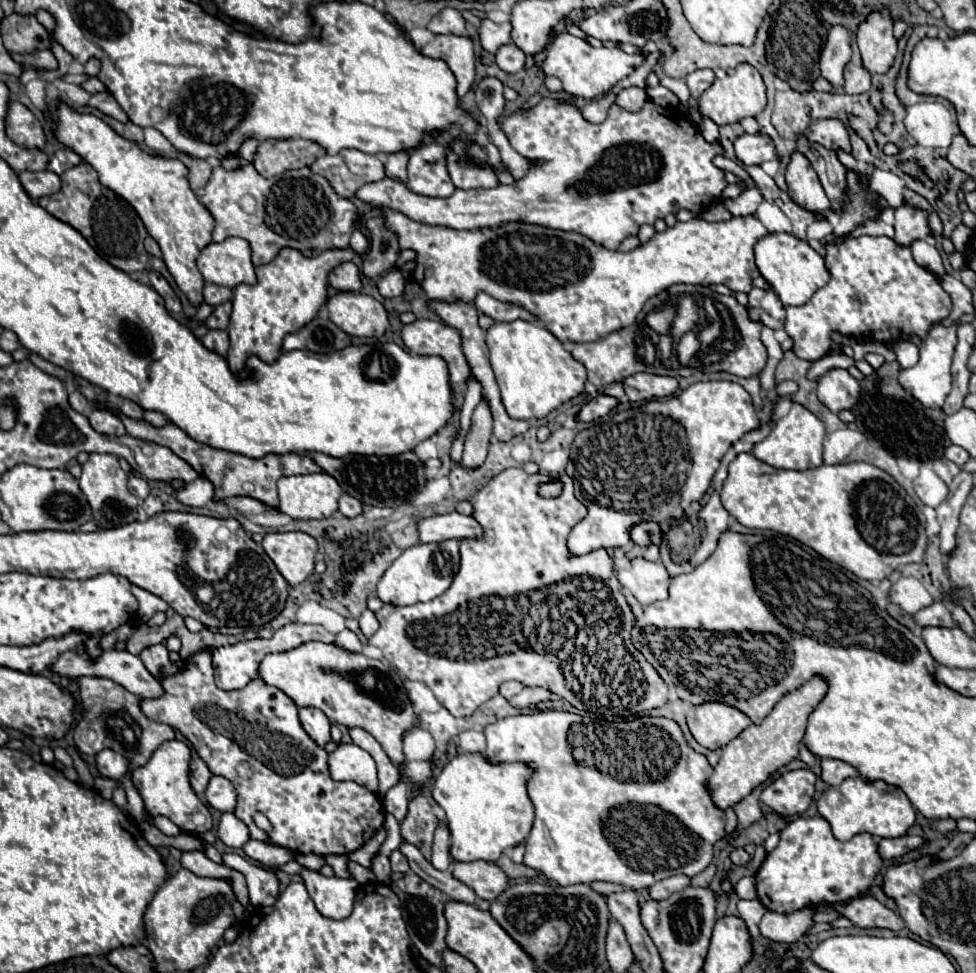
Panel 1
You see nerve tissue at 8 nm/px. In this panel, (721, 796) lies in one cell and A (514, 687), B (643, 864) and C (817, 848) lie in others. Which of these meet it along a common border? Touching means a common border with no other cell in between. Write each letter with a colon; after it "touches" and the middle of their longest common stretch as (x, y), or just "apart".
A: apart
B: touches (709, 793)
C: apart

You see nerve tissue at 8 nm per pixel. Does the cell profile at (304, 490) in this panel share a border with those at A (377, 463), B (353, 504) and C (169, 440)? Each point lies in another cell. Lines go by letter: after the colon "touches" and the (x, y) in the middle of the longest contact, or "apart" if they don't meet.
A: touches (335, 480)
B: touches (337, 502)
C: touches (289, 475)

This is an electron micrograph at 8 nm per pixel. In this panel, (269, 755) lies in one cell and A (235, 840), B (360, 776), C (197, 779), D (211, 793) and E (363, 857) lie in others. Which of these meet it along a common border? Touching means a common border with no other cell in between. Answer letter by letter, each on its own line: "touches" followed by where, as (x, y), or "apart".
A: touches (243, 822)
B: touches (348, 780)
C: touches (205, 764)
D: touches (233, 786)
E: touches (364, 842)

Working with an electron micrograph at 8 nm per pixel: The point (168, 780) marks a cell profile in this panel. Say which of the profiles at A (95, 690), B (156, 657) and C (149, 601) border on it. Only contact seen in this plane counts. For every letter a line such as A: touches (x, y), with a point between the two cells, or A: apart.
A: touches (153, 753)
B: apart
C: apart

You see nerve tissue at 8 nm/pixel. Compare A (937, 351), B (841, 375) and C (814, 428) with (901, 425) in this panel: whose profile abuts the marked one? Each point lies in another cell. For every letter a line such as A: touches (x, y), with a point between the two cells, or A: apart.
A: touches (908, 392)
B: touches (859, 395)
C: apart

